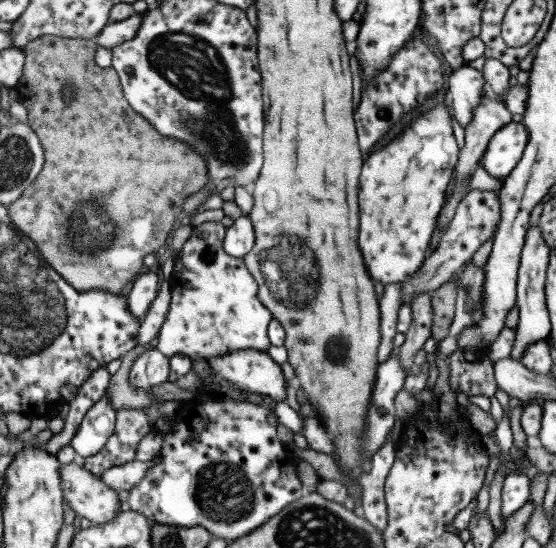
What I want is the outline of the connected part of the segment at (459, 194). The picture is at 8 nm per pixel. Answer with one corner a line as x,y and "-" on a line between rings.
487,89
487,91
483,93
479,103
480,105
476,107
476,111
474,112
474,115
472,115
472,121
468,123
468,127
465,129
466,141
464,147
459,151
459,160
456,165
456,178
452,198
448,200
448,203
443,206
439,213
437,223
442,227
446,227
449,224
449,221
455,214
458,203
460,203
460,200
466,195
468,181
470,181
472,173
478,169
478,165
480,165
480,161
489,145
489,142
492,140
492,137
498,130
502,129
502,127
505,127
508,123
516,120
513,114
509,113
508,109
506,109
502,102
496,101
496,97
490,89

